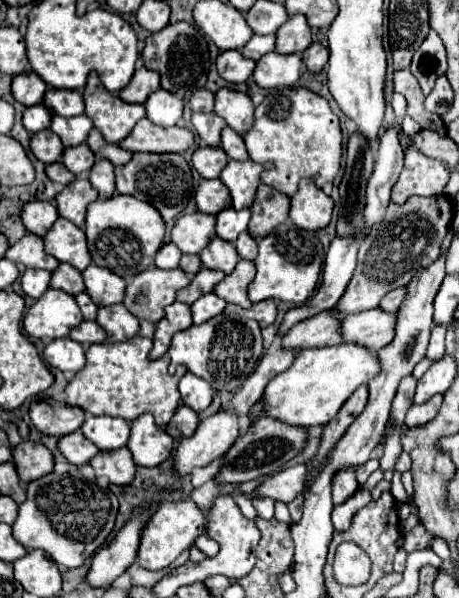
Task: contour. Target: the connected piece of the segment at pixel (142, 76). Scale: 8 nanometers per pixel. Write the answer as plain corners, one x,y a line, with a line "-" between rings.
140,68
134,72
134,78
130,80
130,84
124,90
120,90
120,98
130,104
144,104
148,94
152,94
158,88
160,88
158,72

